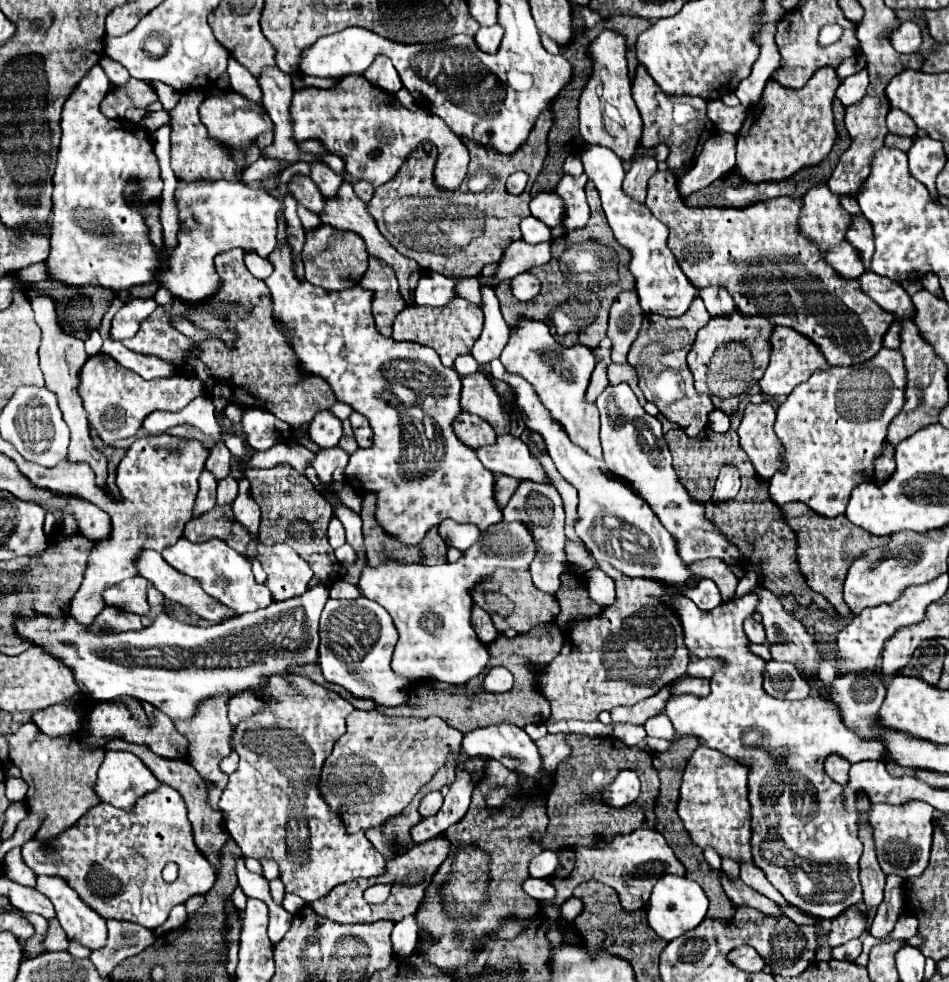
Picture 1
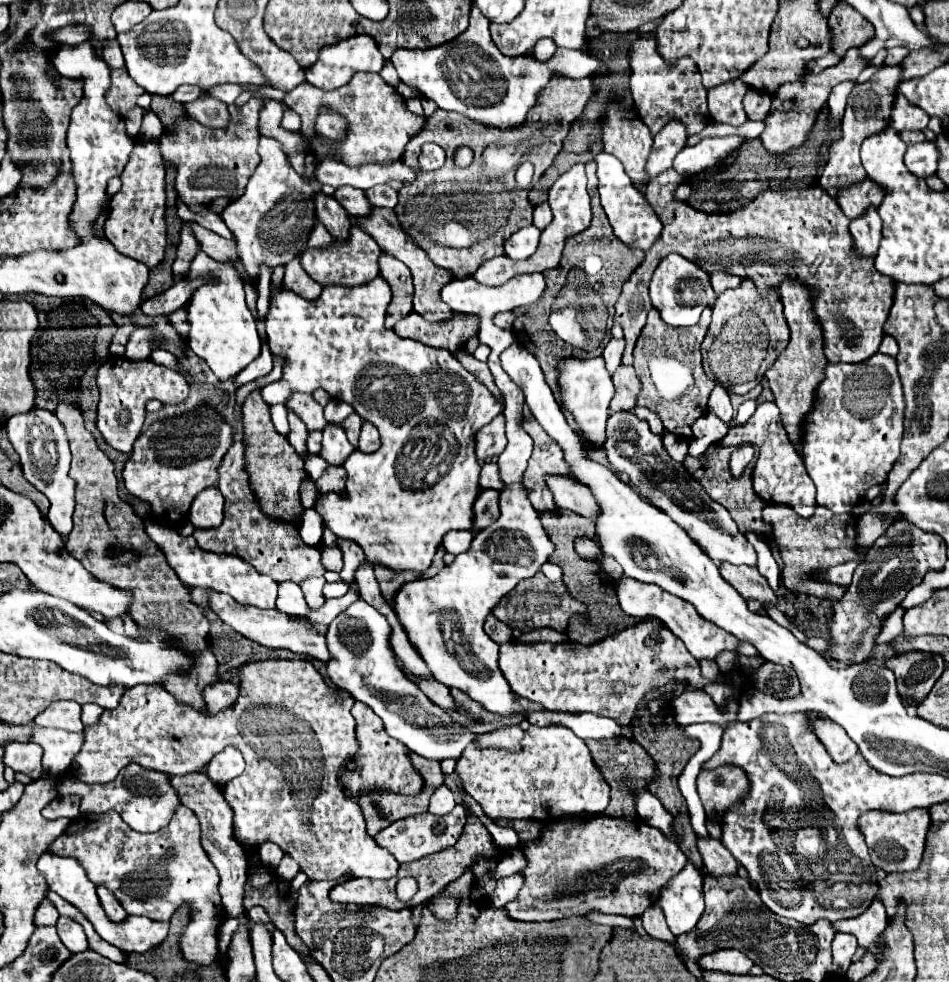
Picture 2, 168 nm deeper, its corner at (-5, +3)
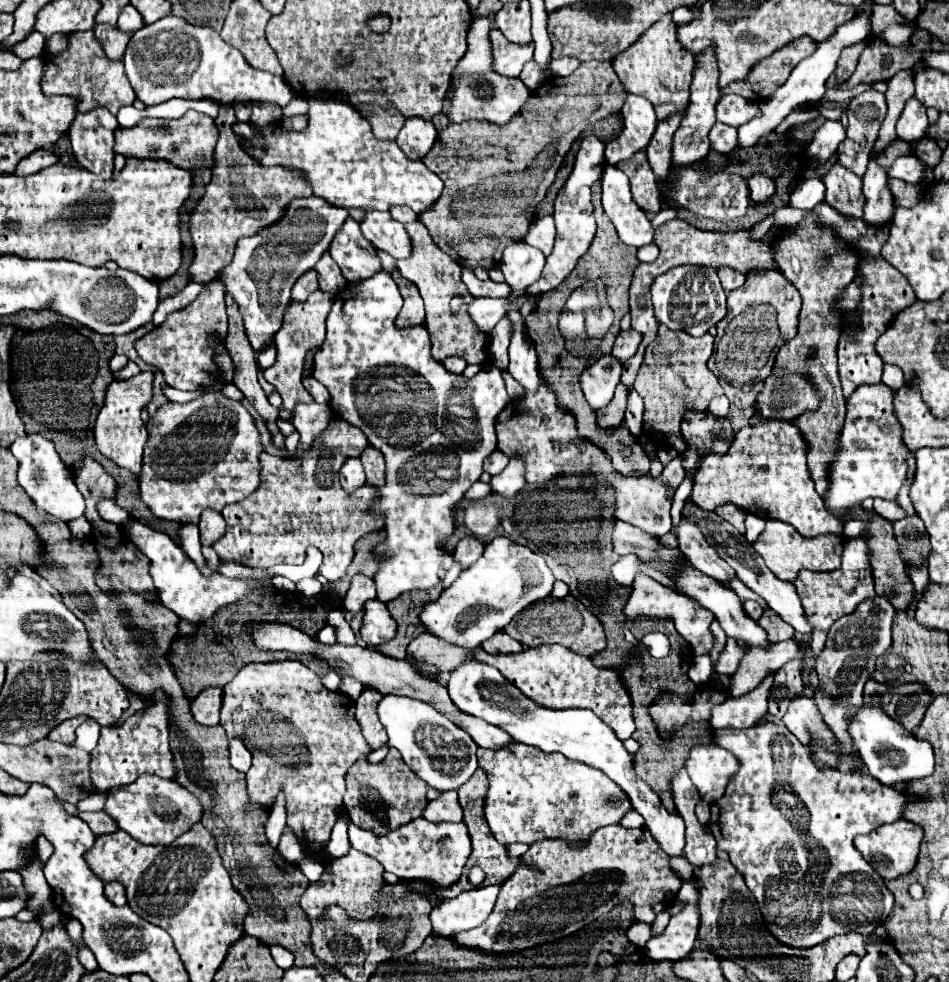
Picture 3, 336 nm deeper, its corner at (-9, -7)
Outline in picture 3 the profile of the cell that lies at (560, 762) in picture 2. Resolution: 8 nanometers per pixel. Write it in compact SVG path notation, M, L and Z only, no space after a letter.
M513 743L503 751L483 751L479 749L479 767L489 775L489 791L485 803L485 817L491 827L493 837L499 843L535 843L541 839L563 839L571 849L581 849L587 845L589 837L605 825L615 825L623 815L633 809L627 793L607 779L603 771L587 767L585 763L569 761L559 753L543 753L537 747L525 743Z

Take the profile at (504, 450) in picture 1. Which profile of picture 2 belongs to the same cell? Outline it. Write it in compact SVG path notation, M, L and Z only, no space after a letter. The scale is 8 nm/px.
M547 475L545 483L553 491L553 499L559 507L585 515L591 521L595 519L595 497L591 497L591 491L585 485L579 485L567 475Z

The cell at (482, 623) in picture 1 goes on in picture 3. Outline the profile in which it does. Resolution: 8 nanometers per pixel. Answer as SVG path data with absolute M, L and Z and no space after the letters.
M503 631L495 633L491 639L485 639L481 643L481 647L487 653L521 653L523 651L523 645L519 641L515 641L513 637L509 637L507 633L503 633Z

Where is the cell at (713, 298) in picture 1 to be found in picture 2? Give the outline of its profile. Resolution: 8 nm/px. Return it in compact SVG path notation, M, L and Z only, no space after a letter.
M715 273L715 275L711 275L711 287L713 287L715 295L721 295L723 291L735 289L739 285L741 285L741 279L735 277L735 275L729 275L729 273Z

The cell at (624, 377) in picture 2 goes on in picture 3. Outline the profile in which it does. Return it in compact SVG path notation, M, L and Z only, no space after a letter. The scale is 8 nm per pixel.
M619 383L615 389L613 399L609 401L609 405L605 405L603 409L597 411L597 425L601 429L615 429L623 425L623 413L625 413L625 405L627 405L627 389Z

